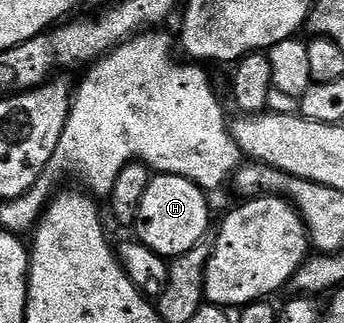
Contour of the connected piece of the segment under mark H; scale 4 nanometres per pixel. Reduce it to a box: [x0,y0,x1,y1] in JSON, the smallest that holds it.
[136,173,209,259]

